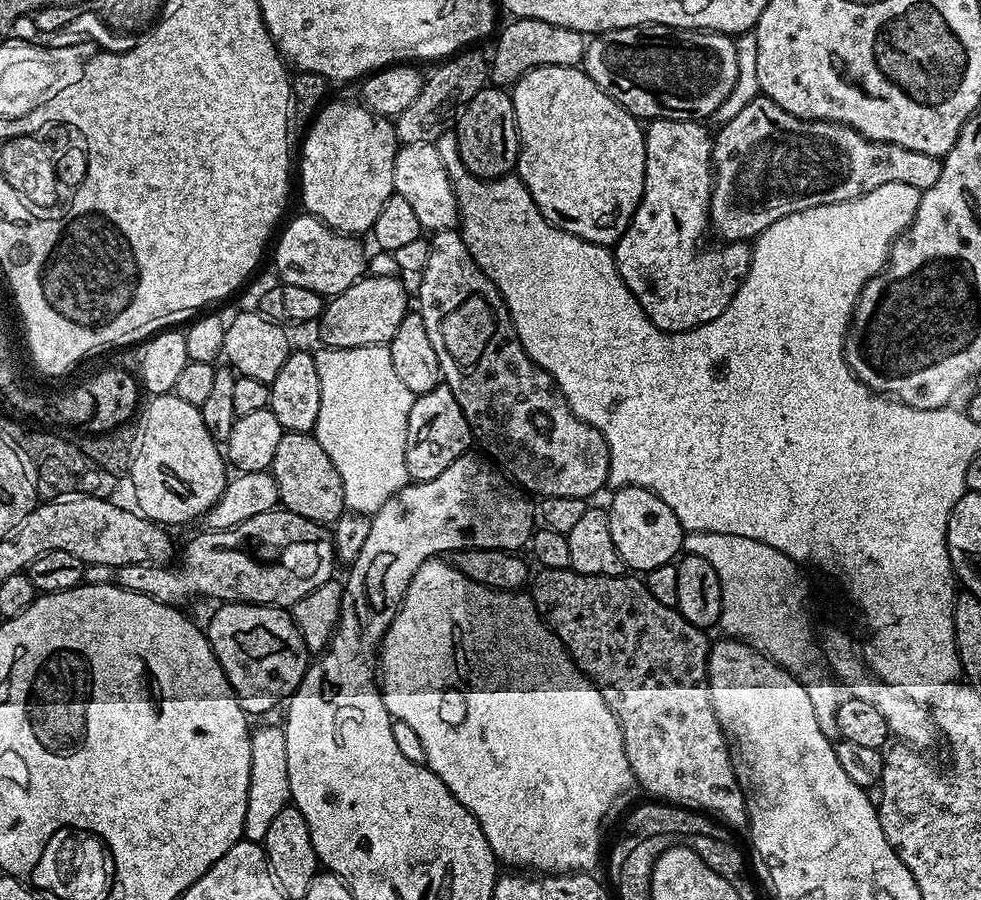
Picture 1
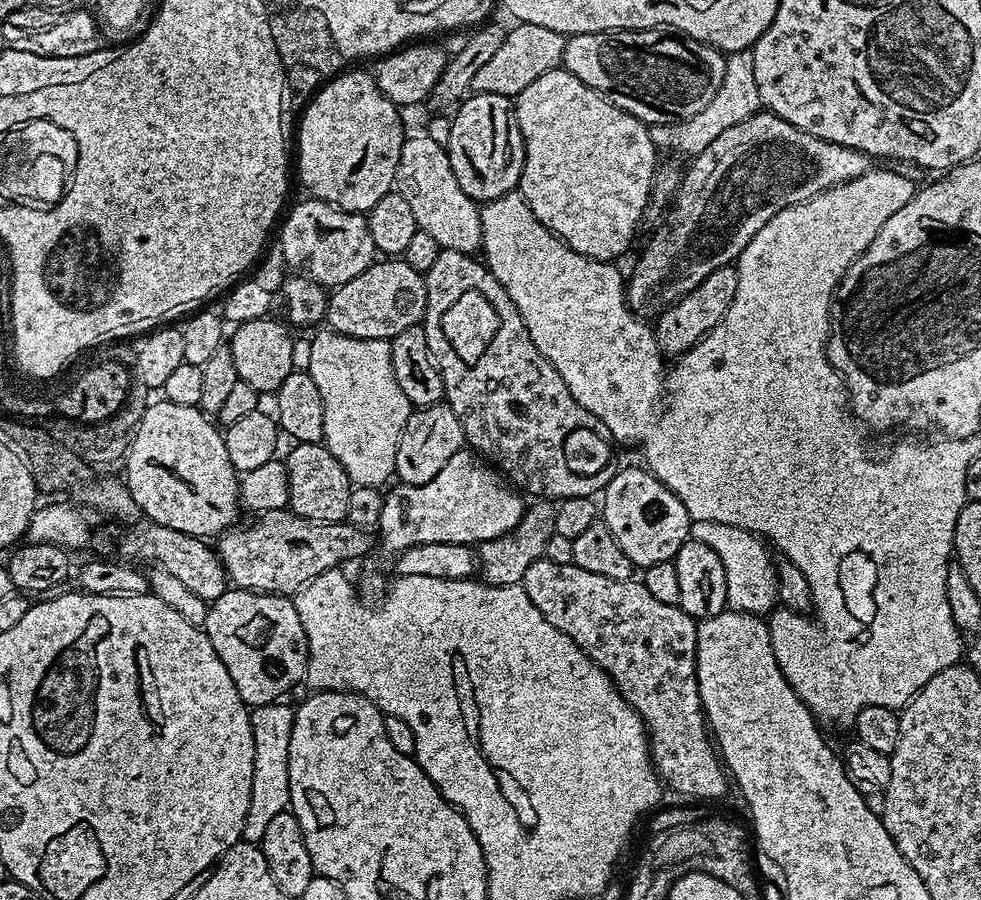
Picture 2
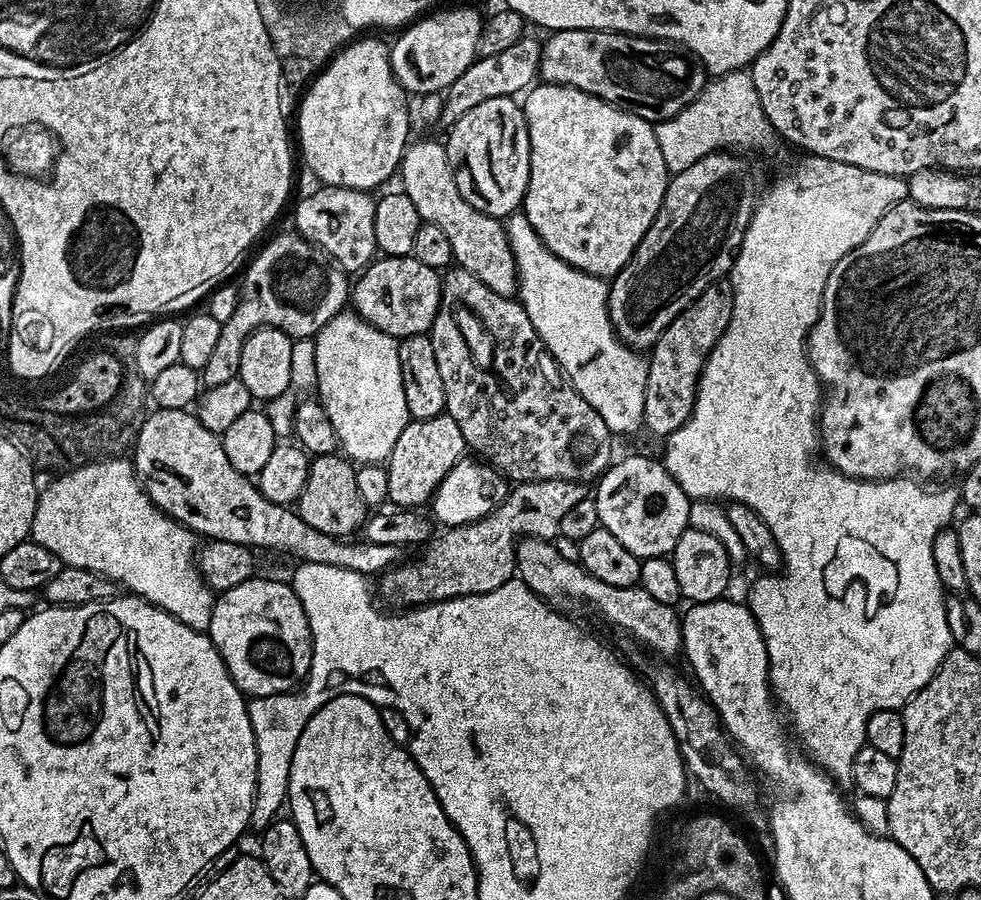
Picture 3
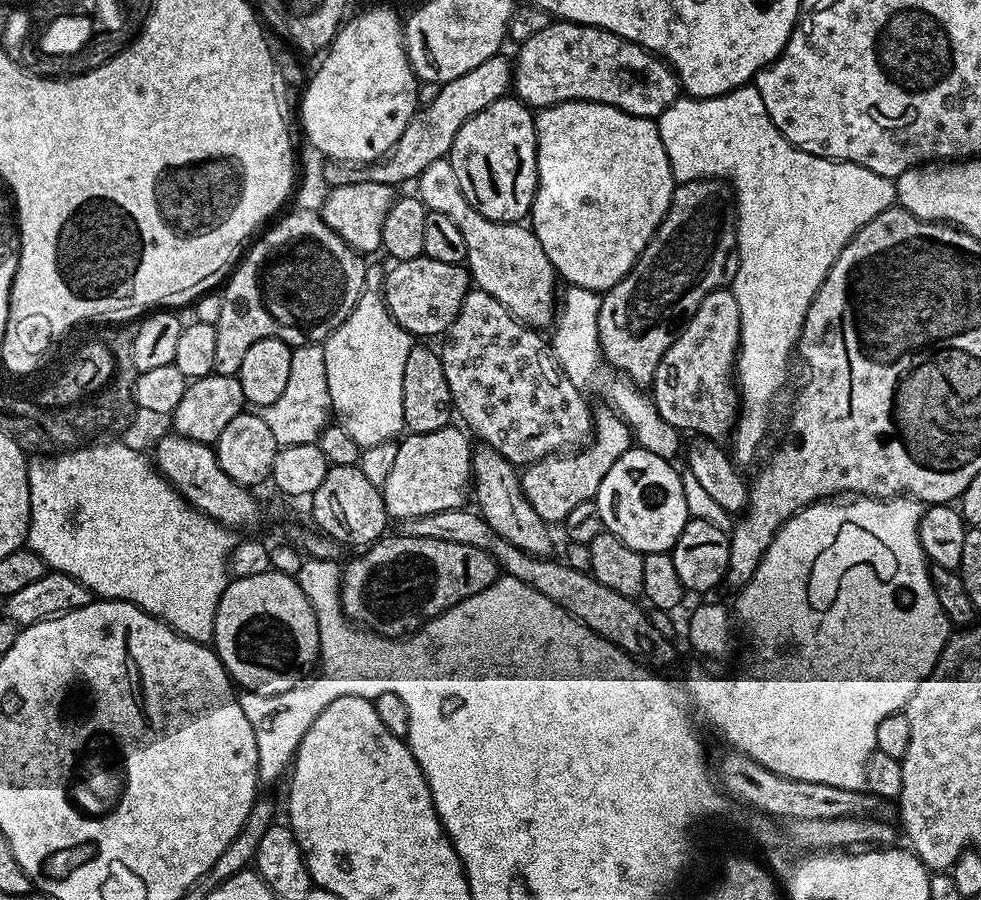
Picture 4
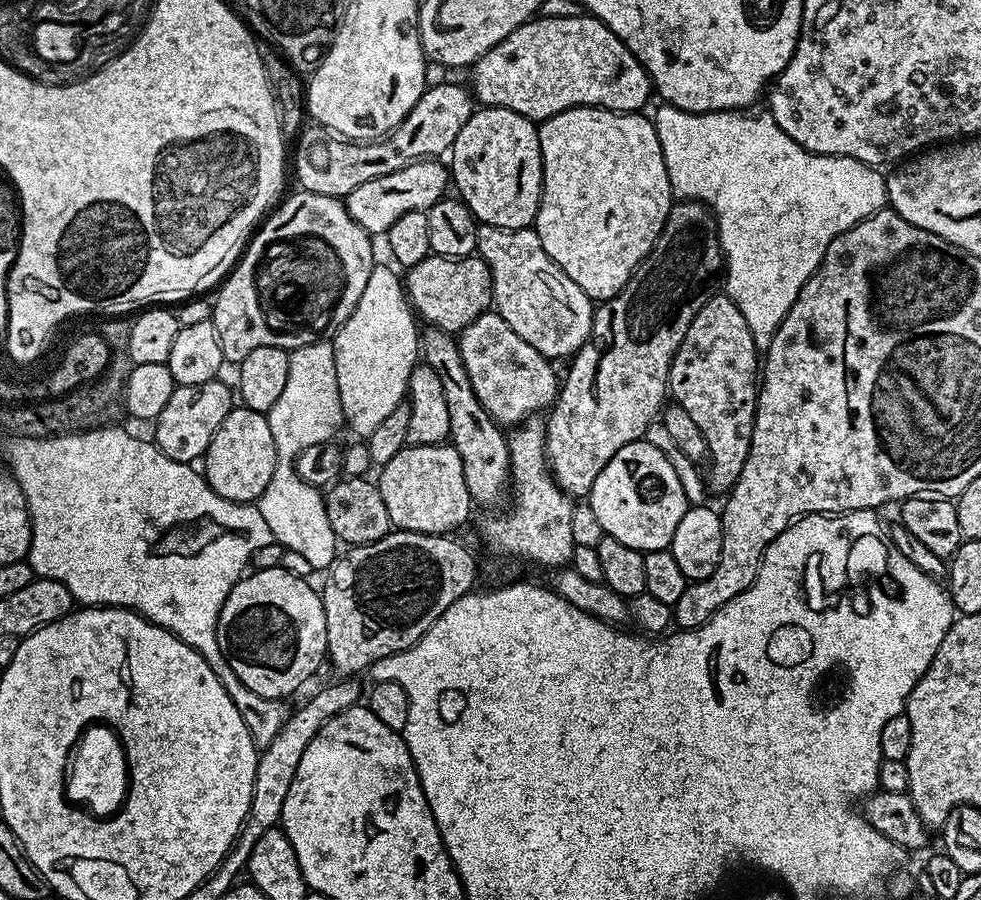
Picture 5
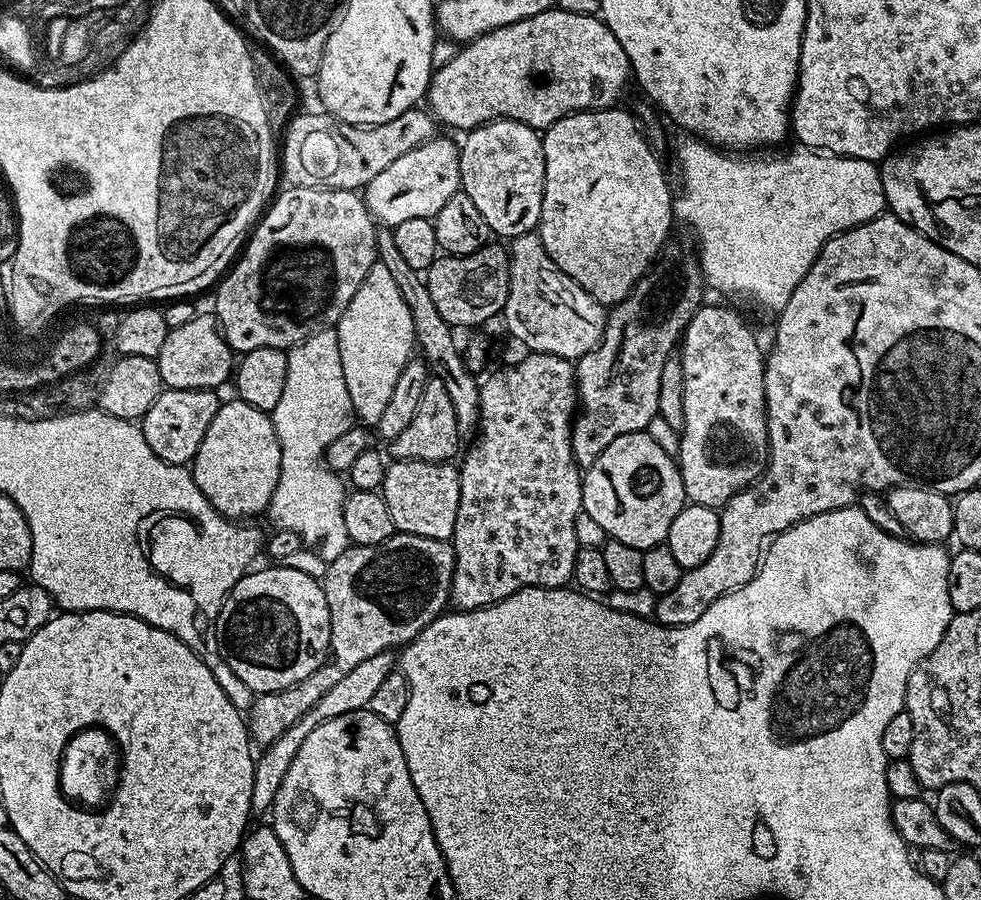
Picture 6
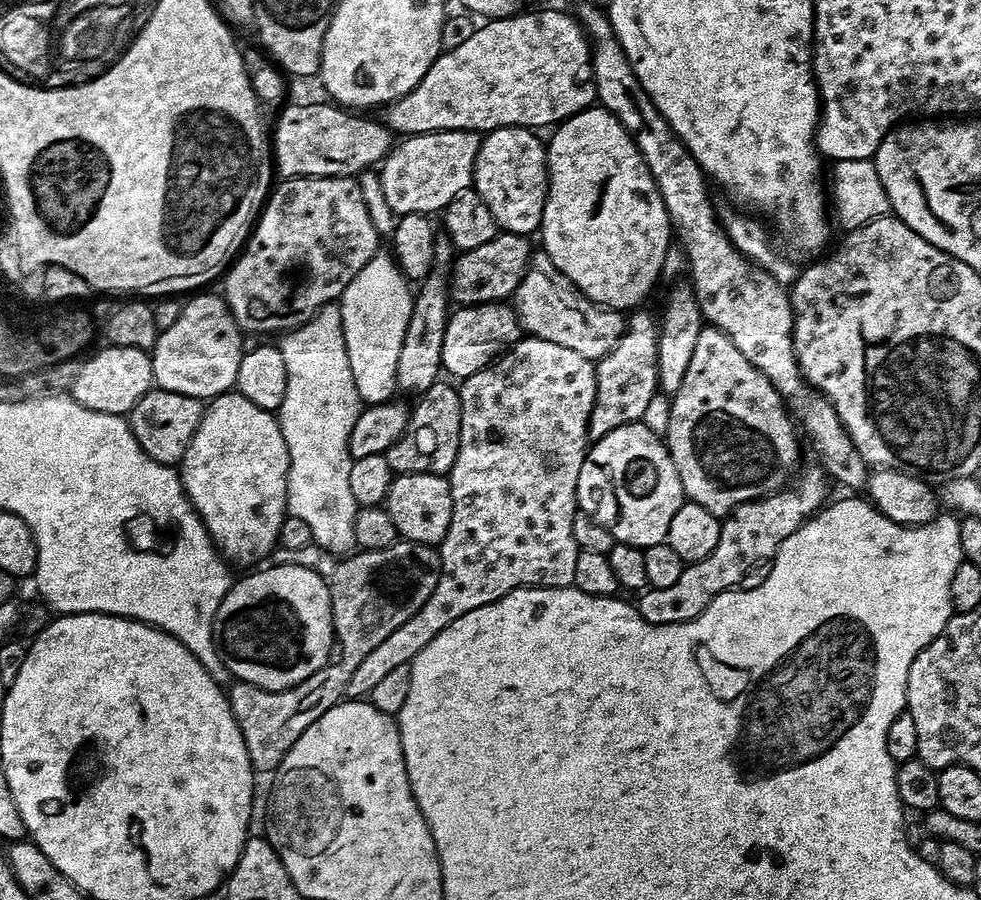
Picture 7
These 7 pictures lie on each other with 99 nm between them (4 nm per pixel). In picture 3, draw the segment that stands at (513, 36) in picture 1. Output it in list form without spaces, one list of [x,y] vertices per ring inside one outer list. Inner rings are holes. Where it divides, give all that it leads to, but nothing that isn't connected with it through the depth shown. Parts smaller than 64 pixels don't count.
[[[525,34],[518,42],[514,42],[514,46],[510,46],[510,50],[498,50],[498,54],[480,56],[466,70],[466,74],[462,74],[462,78],[458,78],[446,89],[439,123],[451,126],[458,122],[458,118],[462,118],[462,114],[466,114],[466,110],[474,110],[474,106],[478,106],[478,102],[486,102],[486,98],[516,98],[525,90],[531,89],[540,74],[541,47],[539,39],[536,41],[532,34]]]

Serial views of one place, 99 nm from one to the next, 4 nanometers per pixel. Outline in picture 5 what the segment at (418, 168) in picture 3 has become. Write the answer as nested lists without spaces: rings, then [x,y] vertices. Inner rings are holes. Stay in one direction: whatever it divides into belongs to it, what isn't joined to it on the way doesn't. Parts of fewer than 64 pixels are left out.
[[[480,224],[476,252],[490,266],[494,311],[510,326],[510,330],[514,330],[518,338],[526,338],[526,342],[530,342],[530,346],[534,346],[534,350],[543,356],[575,356],[592,334],[594,301],[548,257],[535,227],[495,228],[489,224]]]

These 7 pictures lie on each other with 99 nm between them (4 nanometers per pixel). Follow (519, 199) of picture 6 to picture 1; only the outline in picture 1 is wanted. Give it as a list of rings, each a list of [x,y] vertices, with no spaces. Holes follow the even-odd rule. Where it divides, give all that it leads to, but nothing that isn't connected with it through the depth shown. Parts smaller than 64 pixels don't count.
[[[486,86],[459,113],[460,125],[454,128],[458,150],[468,172],[482,180],[495,180],[498,176],[509,175],[516,167],[516,157],[520,154],[520,133],[516,131],[516,115],[511,95],[503,87]]]

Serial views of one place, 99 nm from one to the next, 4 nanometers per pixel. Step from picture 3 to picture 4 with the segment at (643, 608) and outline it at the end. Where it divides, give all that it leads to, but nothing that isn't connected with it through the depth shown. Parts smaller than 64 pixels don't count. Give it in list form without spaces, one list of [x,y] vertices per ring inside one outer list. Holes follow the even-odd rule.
[[[480,446],[472,454],[472,478],[470,492],[476,496],[475,511],[485,520],[492,529],[510,546],[516,546],[518,550],[526,550],[531,556],[551,557],[552,532],[549,525],[540,517],[538,512],[530,506],[524,491],[520,485],[520,472],[517,465],[511,464],[498,450],[487,446]]]

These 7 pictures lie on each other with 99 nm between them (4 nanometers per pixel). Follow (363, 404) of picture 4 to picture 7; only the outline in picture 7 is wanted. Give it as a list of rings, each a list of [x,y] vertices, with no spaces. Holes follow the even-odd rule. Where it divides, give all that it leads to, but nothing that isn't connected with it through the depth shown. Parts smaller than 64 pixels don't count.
[[[377,254],[354,274],[346,290],[340,295],[339,305],[342,314],[342,330],[346,342],[346,354],[350,358],[350,371],[354,373],[354,386],[358,386],[358,394],[365,405],[386,404],[397,395],[396,371],[398,370],[398,353],[402,351],[402,338],[406,338],[406,326],[410,322],[412,313],[413,293],[395,259],[391,255]]]

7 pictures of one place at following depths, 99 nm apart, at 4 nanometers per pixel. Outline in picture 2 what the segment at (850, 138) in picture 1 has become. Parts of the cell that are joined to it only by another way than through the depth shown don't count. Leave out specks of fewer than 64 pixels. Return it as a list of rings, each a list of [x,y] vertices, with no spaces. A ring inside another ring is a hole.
[[[761,110],[750,118],[722,130],[706,150],[691,157],[688,169],[683,169],[680,187],[667,209],[668,217],[664,225],[653,234],[644,248],[644,253],[636,260],[632,276],[626,280],[626,299],[628,307],[641,318],[655,318],[675,304],[681,296],[690,294],[703,280],[710,278],[714,270],[735,265],[742,250],[783,208],[806,202],[820,195],[828,188],[844,184],[870,171],[870,157],[846,146],[814,138],[798,126],[790,126],[773,112]]]

